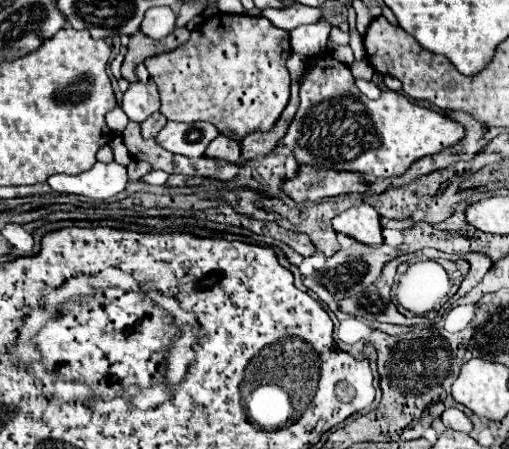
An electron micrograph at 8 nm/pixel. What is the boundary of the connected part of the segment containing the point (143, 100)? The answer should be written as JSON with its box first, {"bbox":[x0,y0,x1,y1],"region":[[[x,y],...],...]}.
{"bbox":[121,82,159,122],"region":[[[131,82],[123,94],[121,108],[133,122],[147,120],[159,110],[159,90],[155,88],[155,82]]]}

